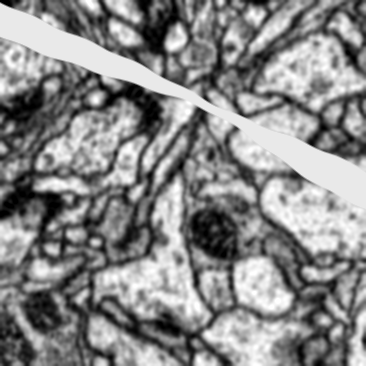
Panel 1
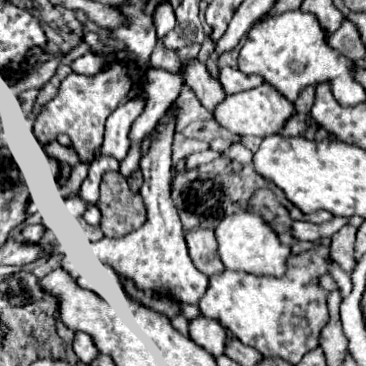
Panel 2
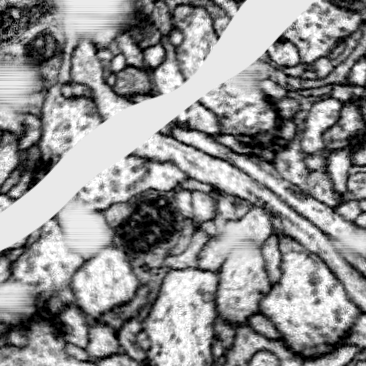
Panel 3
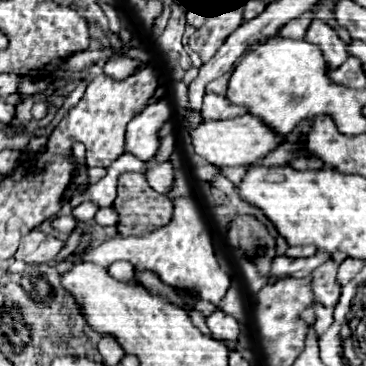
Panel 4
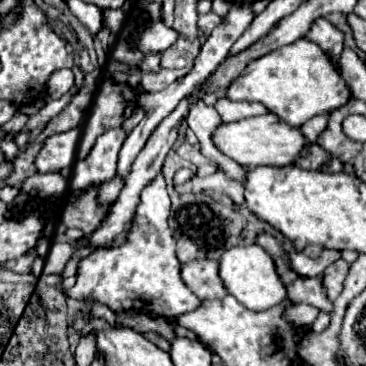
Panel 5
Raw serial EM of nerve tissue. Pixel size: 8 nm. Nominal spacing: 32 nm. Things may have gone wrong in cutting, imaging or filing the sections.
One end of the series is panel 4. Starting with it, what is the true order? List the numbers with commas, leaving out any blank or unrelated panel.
4, 2, 1, 5, 3

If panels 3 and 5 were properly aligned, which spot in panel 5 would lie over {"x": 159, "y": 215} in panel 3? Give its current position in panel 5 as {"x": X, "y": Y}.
{"x": 192, "y": 214}

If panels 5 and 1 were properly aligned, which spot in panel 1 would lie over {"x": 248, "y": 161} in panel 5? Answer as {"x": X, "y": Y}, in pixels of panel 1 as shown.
{"x": 263, "y": 168}

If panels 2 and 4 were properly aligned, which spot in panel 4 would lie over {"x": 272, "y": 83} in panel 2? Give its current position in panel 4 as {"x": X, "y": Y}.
{"x": 261, "y": 113}

